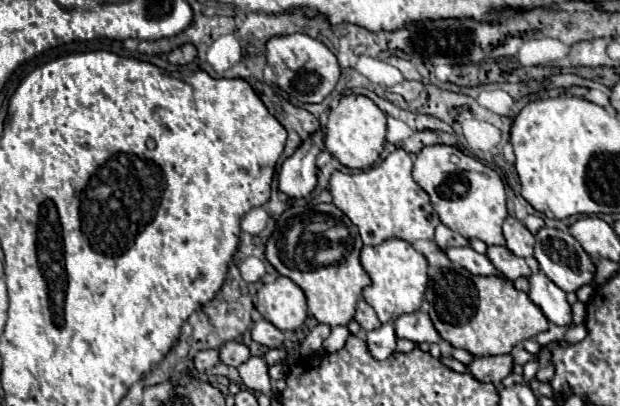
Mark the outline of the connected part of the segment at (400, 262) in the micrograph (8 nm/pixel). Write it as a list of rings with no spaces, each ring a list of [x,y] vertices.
[[[388,238],[378,246],[364,246],[360,262],[372,278],[372,284],[362,290],[362,296],[376,310],[380,322],[392,322],[400,314],[416,312],[420,308],[428,284],[428,262],[408,242],[400,238]]]

